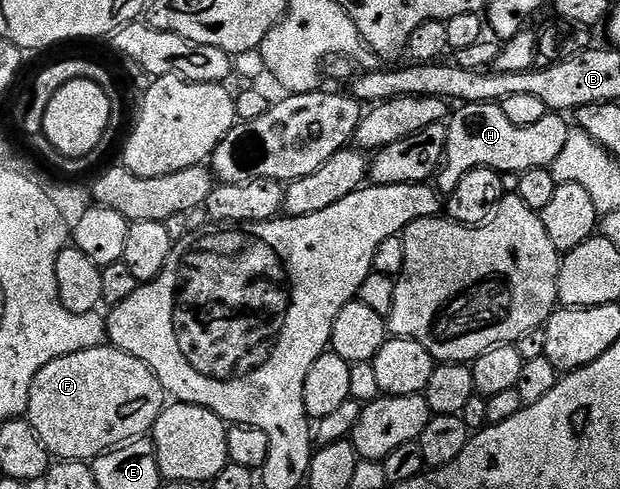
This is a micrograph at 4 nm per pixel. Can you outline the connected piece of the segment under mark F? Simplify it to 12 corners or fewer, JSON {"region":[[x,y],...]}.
{"region":[[103,346],[48,362],[26,416],[51,457],[145,437],[152,370]]}

